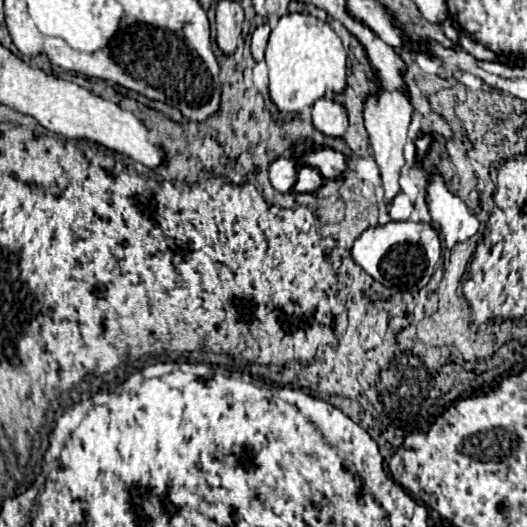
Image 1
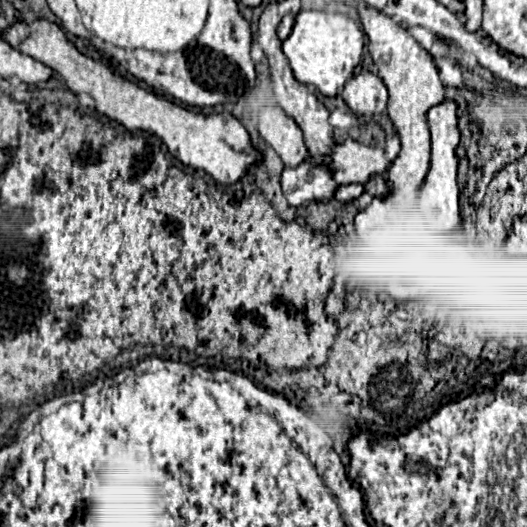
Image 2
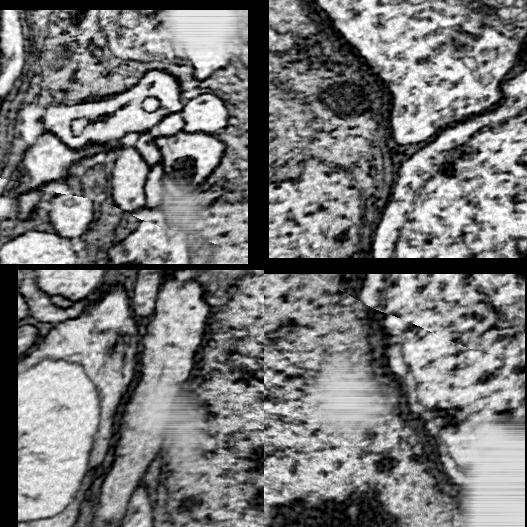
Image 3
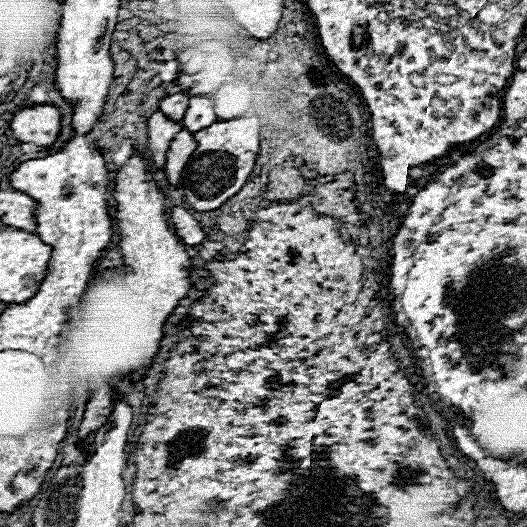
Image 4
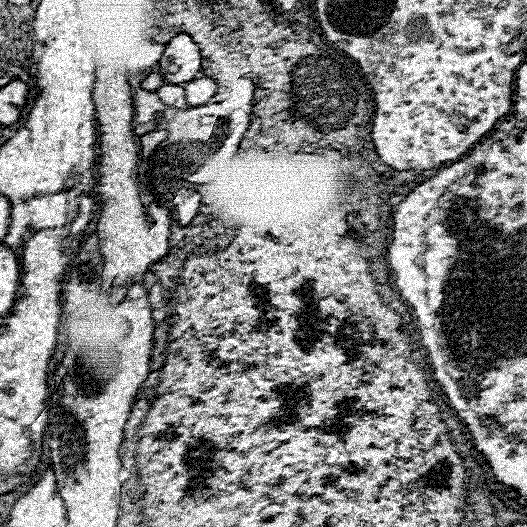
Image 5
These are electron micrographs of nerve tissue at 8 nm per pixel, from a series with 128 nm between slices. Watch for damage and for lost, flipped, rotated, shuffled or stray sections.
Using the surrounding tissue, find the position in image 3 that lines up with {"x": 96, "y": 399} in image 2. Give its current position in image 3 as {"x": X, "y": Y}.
{"x": 437, "y": 422}

